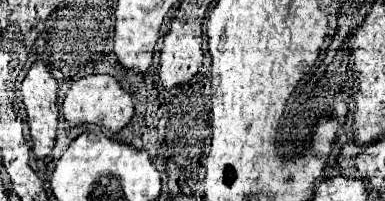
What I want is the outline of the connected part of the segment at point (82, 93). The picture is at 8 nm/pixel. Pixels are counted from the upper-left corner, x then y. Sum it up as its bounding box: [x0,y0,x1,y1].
[62,73,134,133]

